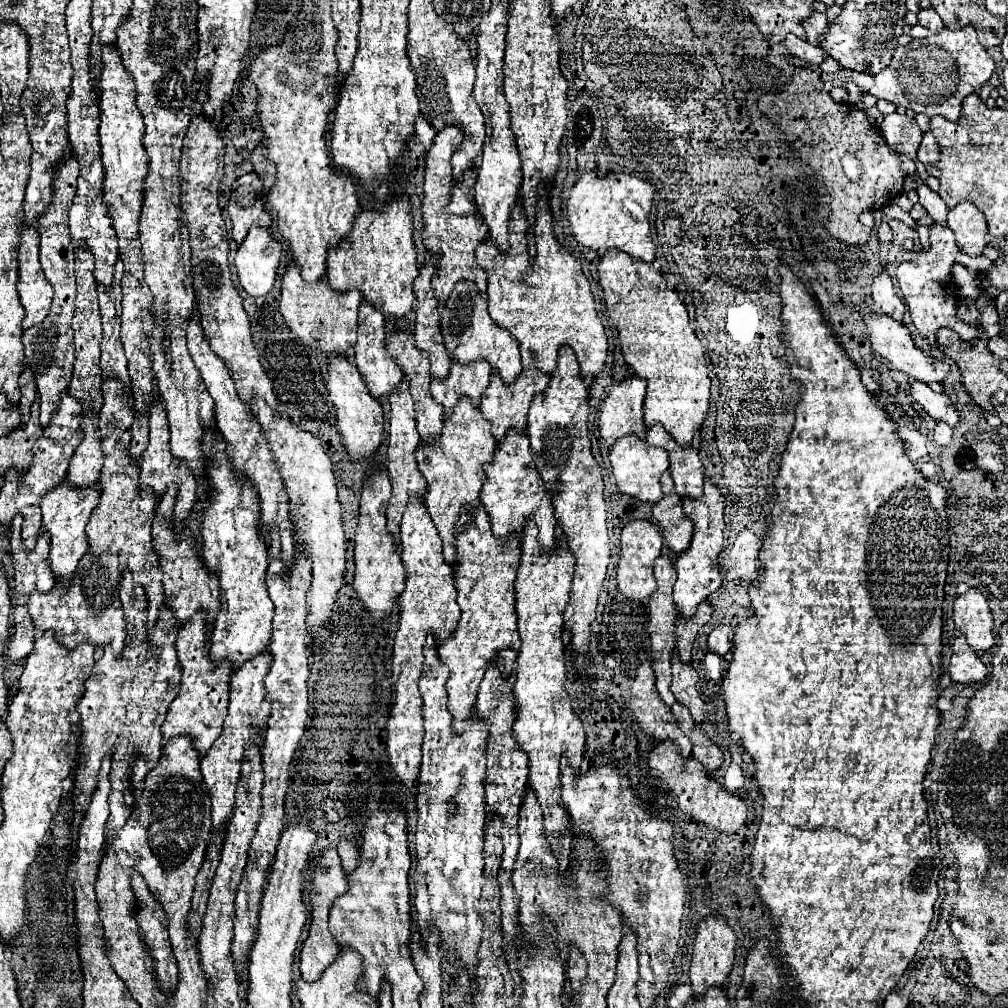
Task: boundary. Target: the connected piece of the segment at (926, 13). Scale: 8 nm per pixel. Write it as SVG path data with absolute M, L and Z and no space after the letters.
M921 9L917 17L919 17L919 25L927 27L933 33L939 33L939 29L943 29L943 21L937 15L937 11L933 11L933 9Z

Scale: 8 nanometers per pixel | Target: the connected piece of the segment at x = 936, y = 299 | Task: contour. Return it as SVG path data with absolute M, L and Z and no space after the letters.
M931 225L931 249L927 253L921 251L917 259L913 259L909 263L901 263L897 267L897 281L899 281L899 287L903 291L905 303L911 311L911 321L923 337L927 337L929 333L935 333L941 327L955 329L955 333L965 337L965 341L979 337L979 329L975 325L961 323L957 319L957 313L955 313L955 305L959 301L957 293L953 289L953 281L951 281L951 267L955 261L967 263L967 269L971 269L975 273L985 273L991 267L991 261L983 255L969 257L969 255L961 253L957 243L955 243L953 231L947 225Z

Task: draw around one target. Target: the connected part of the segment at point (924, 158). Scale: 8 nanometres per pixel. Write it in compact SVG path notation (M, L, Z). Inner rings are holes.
M923 133L923 141L921 141L921 147L917 151L917 157L923 165L935 165L935 161L939 159L939 145L937 145L937 139L933 137L933 133Z

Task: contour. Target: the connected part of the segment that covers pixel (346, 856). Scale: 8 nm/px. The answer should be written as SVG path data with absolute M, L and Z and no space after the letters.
M339 839L337 841L337 851L339 851L339 857L343 861L345 873L349 875L357 867L357 863L359 863L359 851L357 851L357 847L349 839Z

